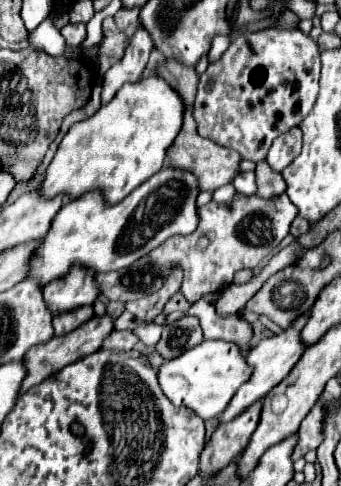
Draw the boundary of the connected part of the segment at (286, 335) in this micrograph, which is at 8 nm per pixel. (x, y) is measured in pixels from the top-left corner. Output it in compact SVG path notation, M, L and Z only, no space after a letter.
M300 316L288 330L284 330L282 334L276 334L276 336L264 338L258 346L254 346L254 348L250 350L250 354L248 354L246 360L248 360L248 364L254 368L254 370L252 370L252 376L238 388L238 392L236 392L234 398L230 400L228 408L220 414L220 422L222 422L222 424L224 424L224 422L230 422L230 420L236 418L238 414L242 414L244 408L248 408L248 406L260 402L274 386L278 386L278 382L282 382L282 380L288 376L288 372L294 368L294 364L300 360L300 356L302 356L302 352L304 352L304 348L302 348L302 344L300 344L300 330L304 328L304 320L306 320L306 316Z

